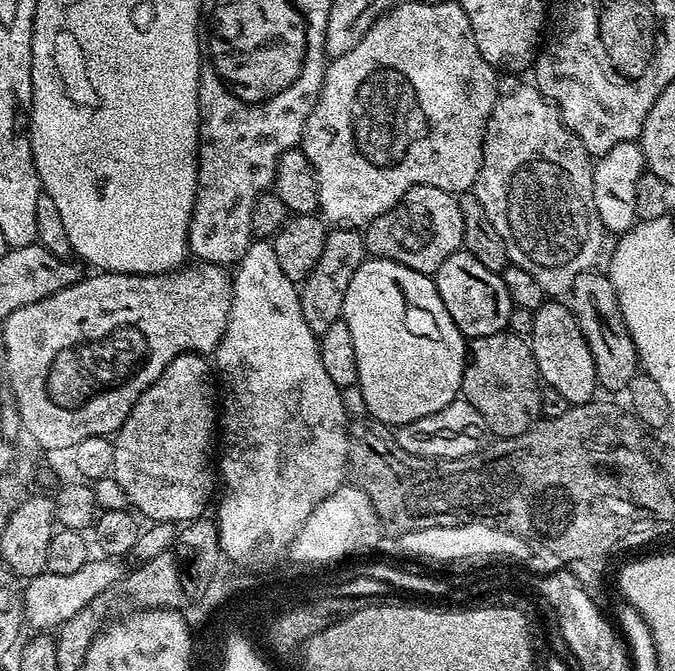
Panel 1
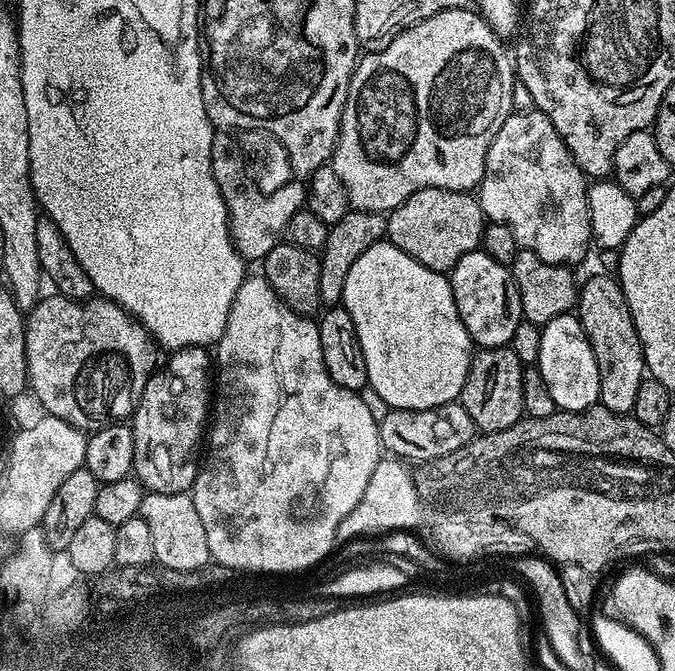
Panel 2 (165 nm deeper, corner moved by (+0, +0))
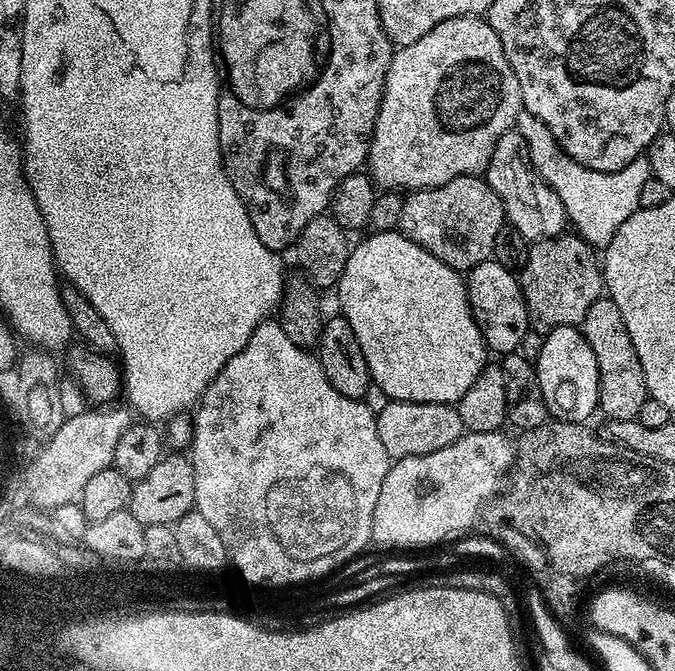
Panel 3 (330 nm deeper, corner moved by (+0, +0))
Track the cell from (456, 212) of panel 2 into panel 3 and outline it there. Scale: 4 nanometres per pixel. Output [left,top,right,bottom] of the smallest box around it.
[398,176,505,274]

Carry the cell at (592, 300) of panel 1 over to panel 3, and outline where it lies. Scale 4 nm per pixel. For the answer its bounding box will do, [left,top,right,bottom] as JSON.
[582,298,650,421]

